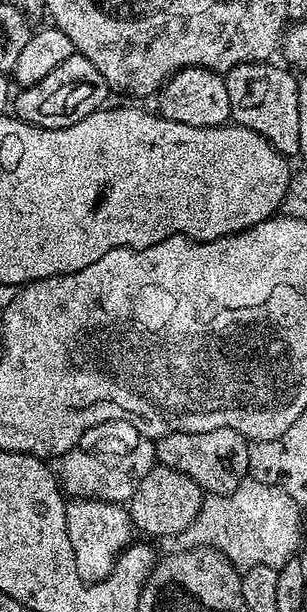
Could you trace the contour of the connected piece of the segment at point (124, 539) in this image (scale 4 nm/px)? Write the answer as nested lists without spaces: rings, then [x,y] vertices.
[[[79,497],[66,504],[65,514],[67,539],[71,539],[71,551],[75,551],[75,567],[79,575],[90,583],[110,577],[121,553],[129,548],[135,537],[128,508],[125,505],[113,505],[110,501],[93,501],[89,497]]]

